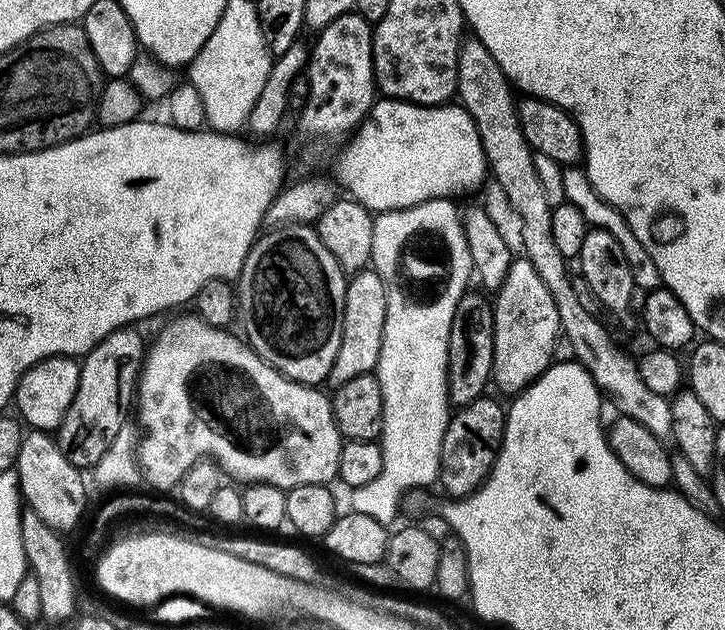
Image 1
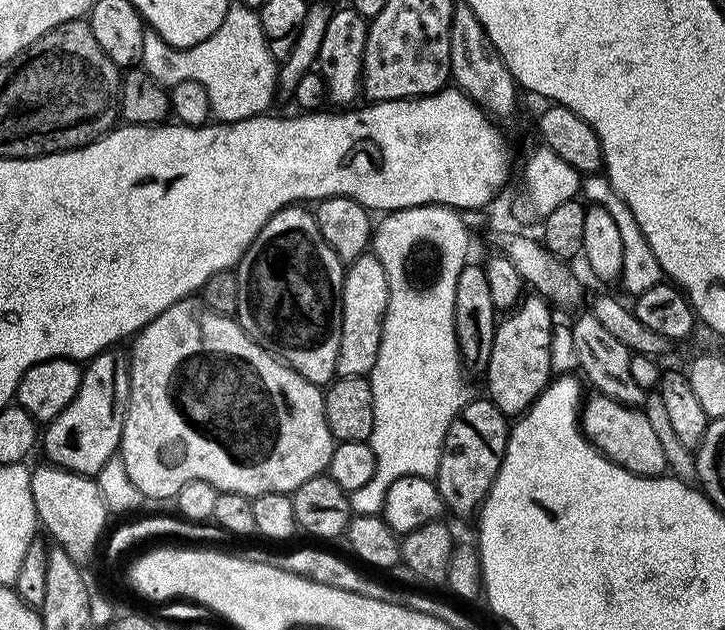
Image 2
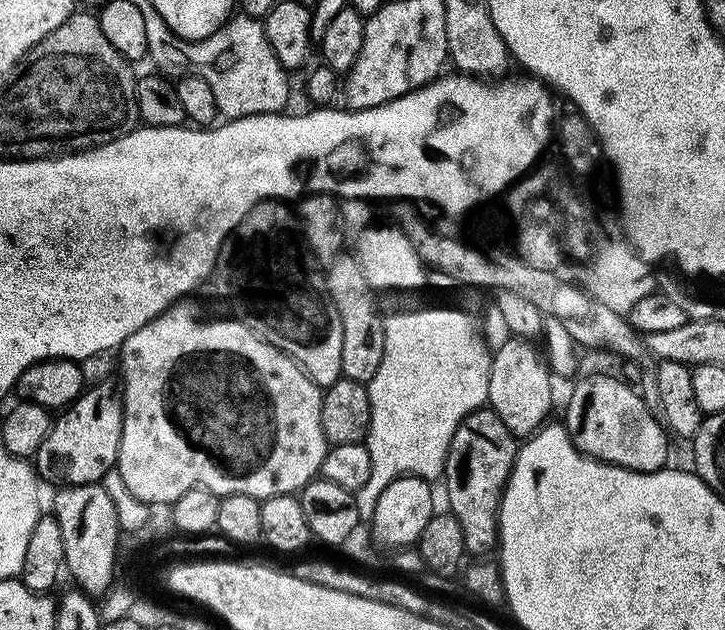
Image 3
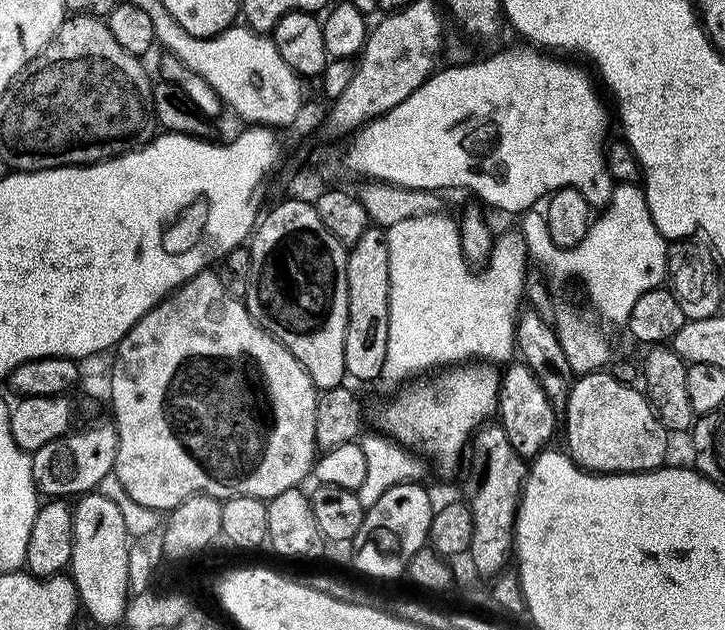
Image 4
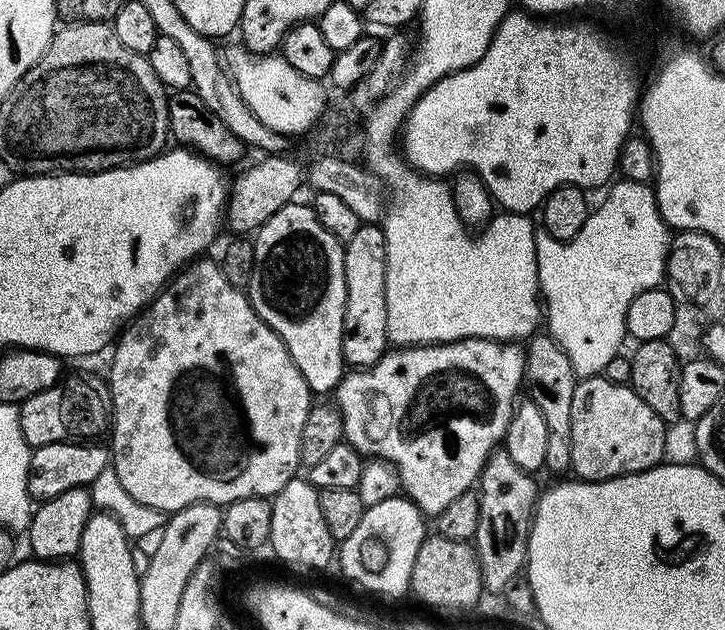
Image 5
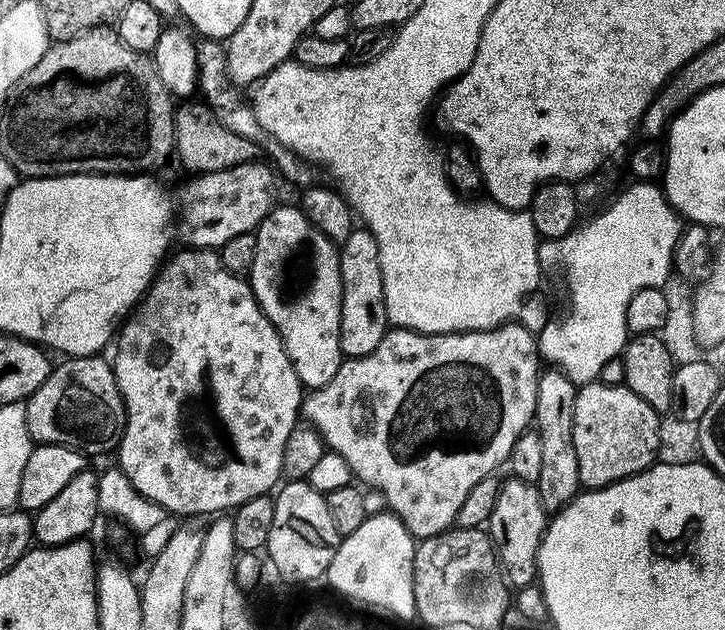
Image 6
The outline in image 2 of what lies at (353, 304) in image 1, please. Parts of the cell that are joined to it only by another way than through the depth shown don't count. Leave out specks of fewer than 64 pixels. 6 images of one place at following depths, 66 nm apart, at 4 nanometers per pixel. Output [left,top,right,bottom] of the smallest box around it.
[336,254,388,376]

